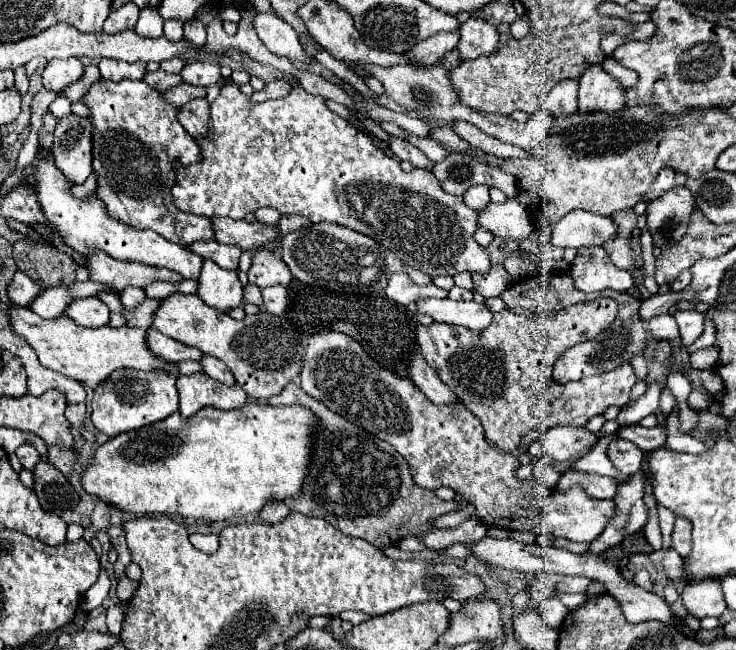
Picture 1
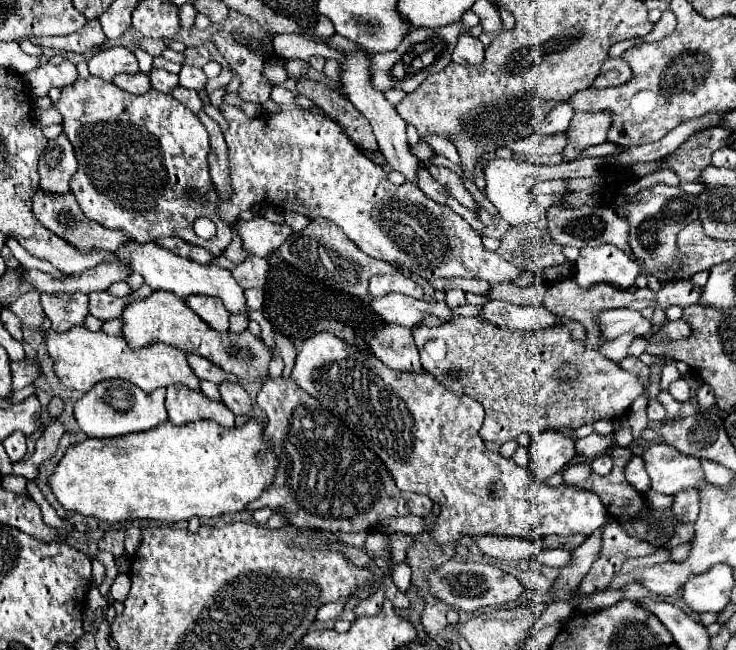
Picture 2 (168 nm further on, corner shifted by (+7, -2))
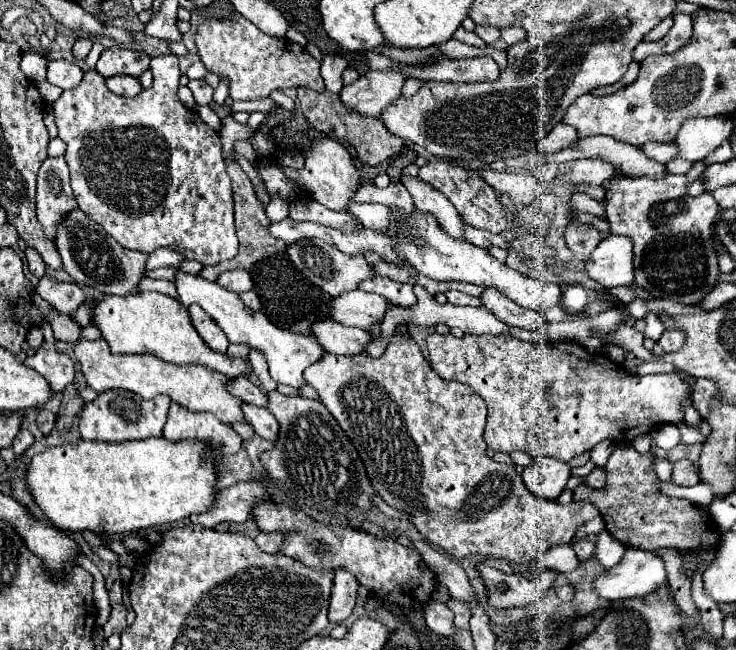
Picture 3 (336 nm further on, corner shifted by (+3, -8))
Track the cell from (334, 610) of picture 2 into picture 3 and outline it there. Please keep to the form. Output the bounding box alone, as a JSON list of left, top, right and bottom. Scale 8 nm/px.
[329,570,357,624]

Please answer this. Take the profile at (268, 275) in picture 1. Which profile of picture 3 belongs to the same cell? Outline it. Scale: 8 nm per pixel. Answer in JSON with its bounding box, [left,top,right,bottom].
[217,270,253,292]

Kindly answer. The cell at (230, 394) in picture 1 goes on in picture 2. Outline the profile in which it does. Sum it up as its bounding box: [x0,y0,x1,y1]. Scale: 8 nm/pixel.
[167,386,235,428]

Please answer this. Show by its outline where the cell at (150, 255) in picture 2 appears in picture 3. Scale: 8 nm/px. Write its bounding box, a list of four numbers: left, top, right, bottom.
[175,272,325,388]

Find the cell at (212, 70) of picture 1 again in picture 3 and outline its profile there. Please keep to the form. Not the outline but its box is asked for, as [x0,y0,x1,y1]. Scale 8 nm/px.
[187,80,213,106]

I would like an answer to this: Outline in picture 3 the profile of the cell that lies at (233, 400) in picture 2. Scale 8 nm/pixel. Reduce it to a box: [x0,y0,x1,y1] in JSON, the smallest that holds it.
[243,404,279,442]

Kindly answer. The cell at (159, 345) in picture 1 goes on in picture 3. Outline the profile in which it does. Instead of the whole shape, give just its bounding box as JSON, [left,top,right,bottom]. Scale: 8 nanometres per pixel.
[229,376,267,406]

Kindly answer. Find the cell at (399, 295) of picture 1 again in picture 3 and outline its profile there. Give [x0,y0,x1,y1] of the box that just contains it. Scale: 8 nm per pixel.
[357,276,417,306]

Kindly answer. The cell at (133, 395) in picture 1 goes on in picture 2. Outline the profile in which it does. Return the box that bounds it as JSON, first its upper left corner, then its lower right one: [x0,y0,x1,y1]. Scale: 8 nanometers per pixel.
[75,380,167,438]

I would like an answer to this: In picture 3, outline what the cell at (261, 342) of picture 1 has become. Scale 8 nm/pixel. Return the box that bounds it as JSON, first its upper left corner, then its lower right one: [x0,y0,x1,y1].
[91,292,247,378]

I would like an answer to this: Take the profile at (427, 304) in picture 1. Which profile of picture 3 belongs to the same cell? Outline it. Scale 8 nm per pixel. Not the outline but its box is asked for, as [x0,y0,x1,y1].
[327,290,391,330]

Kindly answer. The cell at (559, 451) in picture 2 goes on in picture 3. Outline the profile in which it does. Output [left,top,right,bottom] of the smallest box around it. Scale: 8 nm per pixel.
[521,458,571,502]

